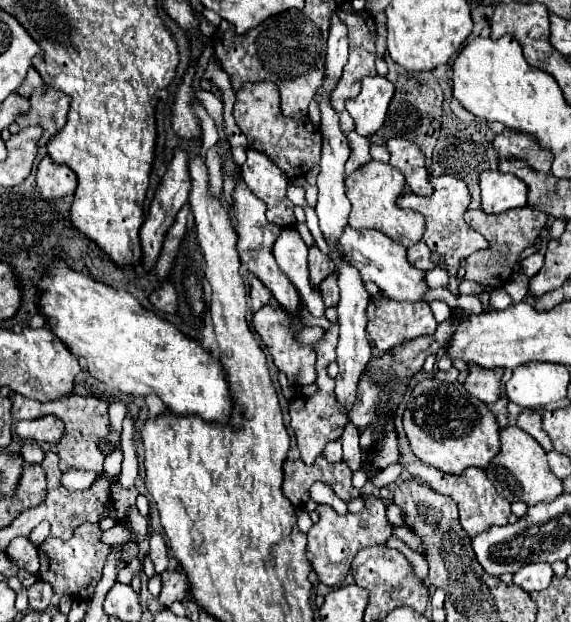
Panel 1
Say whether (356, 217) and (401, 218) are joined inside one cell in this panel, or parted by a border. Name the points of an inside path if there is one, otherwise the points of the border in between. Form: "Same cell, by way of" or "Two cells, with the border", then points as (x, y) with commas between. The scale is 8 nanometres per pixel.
Same cell, by way of (402, 216)

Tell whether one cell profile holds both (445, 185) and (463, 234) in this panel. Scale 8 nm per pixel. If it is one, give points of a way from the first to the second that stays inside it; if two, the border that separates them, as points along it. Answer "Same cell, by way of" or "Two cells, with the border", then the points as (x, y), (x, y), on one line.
Same cell, by way of (451, 186)

